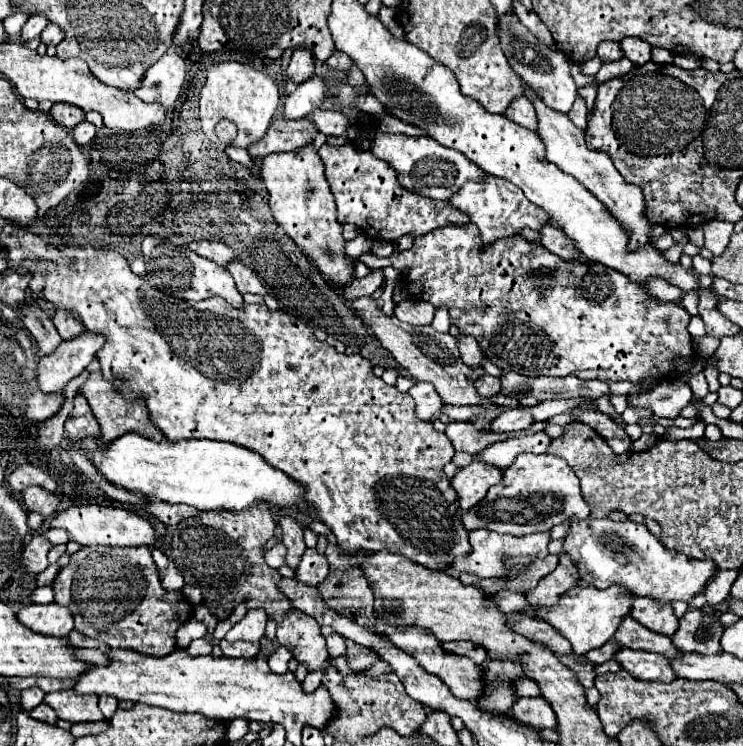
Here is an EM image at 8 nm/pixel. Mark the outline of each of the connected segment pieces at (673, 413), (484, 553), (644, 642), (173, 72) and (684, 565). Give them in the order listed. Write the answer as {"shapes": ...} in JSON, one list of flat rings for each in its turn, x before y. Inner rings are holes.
{"shapes":[[[667,379,649,393,633,395,629,399,629,405,637,407,651,407,657,417,675,419,681,415,681,409,691,401,691,389,687,383,681,383,679,379]],[[477,529,471,535,471,553,463,555,463,557,455,557,455,561,451,563,451,573,473,573,481,579,487,577,503,577,509,575,507,569,507,561,515,559,515,557,547,557,547,543,549,543,549,533,531,533,531,535,521,535,521,537,513,537,513,535,499,535,495,531,489,529]],[[623,617,613,641,619,641,623,647,629,647,629,649,643,649,643,651,661,653,669,659,677,657,681,653,679,649,675,649,675,645,671,643,671,639,667,635,653,633,647,627,635,623,635,619,631,619,631,617]],[[167,51,155,65,143,75,141,87,133,89,141,101,163,105,165,111,173,109,185,83,185,61,175,53]],[[571,519,567,537,563,539,565,553,579,569,579,577,599,589,609,585,623,585,633,595,647,595,665,603,675,599,689,601,693,595,705,589,717,567,713,561,691,559,683,553,675,553,649,533,641,523,611,521,611,519]]]}

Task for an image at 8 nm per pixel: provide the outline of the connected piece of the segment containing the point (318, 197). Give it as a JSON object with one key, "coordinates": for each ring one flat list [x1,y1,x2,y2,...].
{"coordinates":[[305,145,291,153,271,153,263,157,261,167,261,179,269,191,269,207,277,225,285,229,285,233,331,285,351,285,355,279,355,265,345,255,345,239,341,235,343,227,337,221,335,199,323,175,325,167,317,155,317,149,313,149,313,145]]}

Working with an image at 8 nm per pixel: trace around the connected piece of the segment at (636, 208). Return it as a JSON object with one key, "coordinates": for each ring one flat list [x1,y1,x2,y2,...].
{"coordinates":[[523,85,523,95,533,103,535,111,537,111,537,135,545,143,547,161,555,163,563,173,569,173,577,181,581,181,581,185,585,185,585,189,589,189,607,207,607,211,625,229,625,233,629,237,629,243,627,243,629,251,635,251,635,249,639,249,639,247,643,247,647,243,651,243,651,231,653,231,653,227,657,223,647,219,643,191,637,185,627,185,627,181,623,181,621,173,615,169,615,165,609,159,609,155,603,153,603,151,591,149,585,143,585,131,575,127,567,115,555,113,553,109,549,109,543,103,543,99,539,99,539,97,535,97,535,93,531,93,529,85]]}

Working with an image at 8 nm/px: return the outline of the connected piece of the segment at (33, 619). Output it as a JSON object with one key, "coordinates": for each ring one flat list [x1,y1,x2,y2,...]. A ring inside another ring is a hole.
{"coordinates":[[47,603,47,605,25,605,19,609,17,619,41,633,41,635,51,635,51,637,67,637,69,631,73,629,73,615,67,607,57,605,57,603]]}

